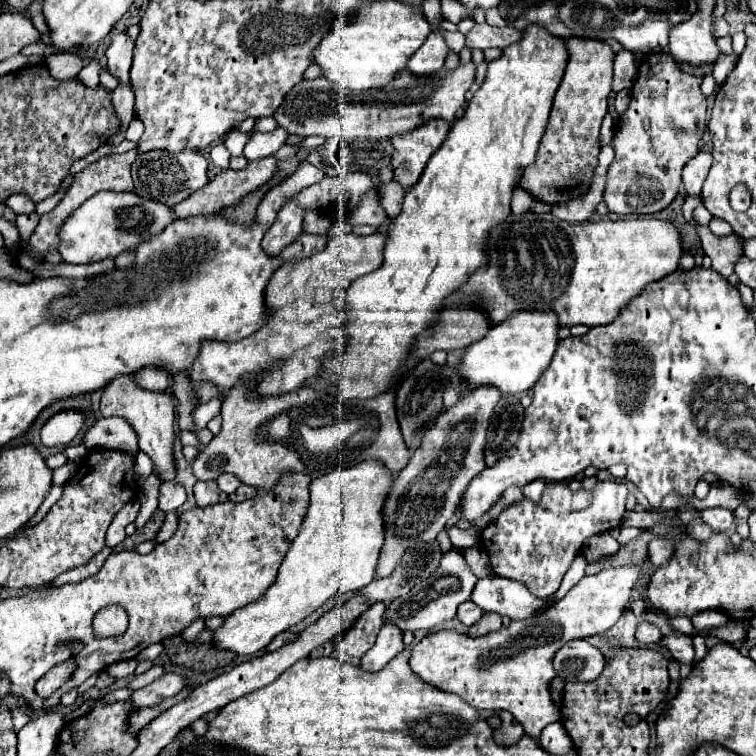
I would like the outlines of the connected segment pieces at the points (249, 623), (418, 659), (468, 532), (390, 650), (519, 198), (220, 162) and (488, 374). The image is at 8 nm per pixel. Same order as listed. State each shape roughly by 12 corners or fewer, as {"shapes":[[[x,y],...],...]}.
{"shapes":[[[379,461],[311,481],[275,583],[215,643],[265,649],[327,599],[375,579]],[[641,565],[585,575],[545,613],[411,649],[421,681],[509,711],[537,739],[561,719],[553,653],[605,633]],[[449,527],[455,549],[467,549],[477,543],[477,531]],[[385,621],[361,667],[383,669],[403,649],[403,631]],[[517,187],[513,193],[513,213],[531,211],[537,201],[529,191]],[[223,143],[209,151],[209,159],[219,169],[229,169],[229,151]],[[515,311],[467,347],[471,391],[523,393],[559,345],[555,311]]]}

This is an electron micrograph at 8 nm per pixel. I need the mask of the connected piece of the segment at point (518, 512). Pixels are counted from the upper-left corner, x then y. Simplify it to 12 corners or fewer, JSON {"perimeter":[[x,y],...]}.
{"perimeter":[[549,483],[481,531],[495,575],[559,589],[583,541],[623,523],[627,485]]}

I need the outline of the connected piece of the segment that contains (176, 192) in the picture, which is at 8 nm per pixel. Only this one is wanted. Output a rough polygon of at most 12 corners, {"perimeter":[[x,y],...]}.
{"perimeter":[[197,151],[139,153],[137,195],[171,207],[209,183]]}

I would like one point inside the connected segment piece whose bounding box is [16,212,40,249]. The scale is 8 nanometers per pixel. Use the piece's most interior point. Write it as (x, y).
(26, 224)

